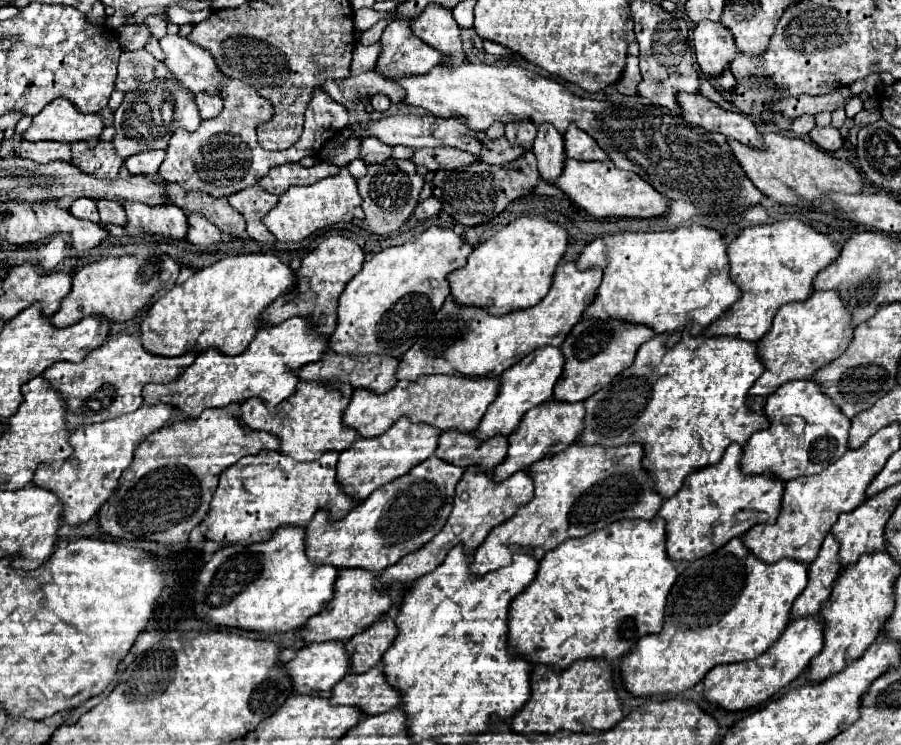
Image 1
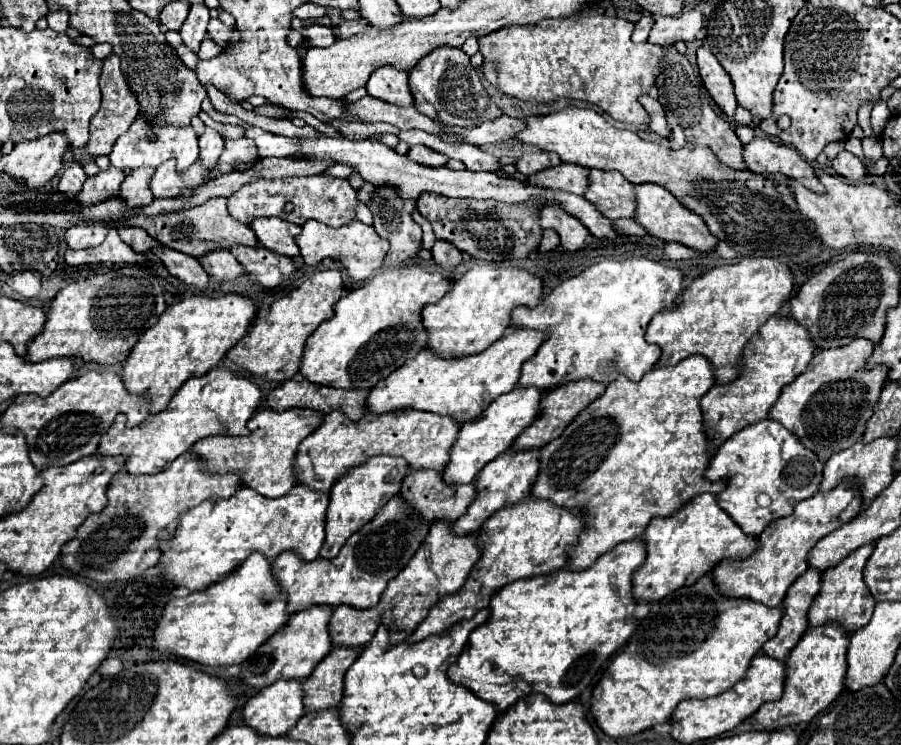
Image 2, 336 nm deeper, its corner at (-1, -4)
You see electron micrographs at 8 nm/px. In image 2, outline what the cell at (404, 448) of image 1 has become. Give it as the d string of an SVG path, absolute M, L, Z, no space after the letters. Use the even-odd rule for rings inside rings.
M371 456L361 466L349 468L345 476L341 476L331 492L329 492L329 508L327 508L327 524L325 524L325 544L321 548L321 558L335 558L345 544L345 540L357 532L363 524L367 524L379 508L383 508L395 494L401 490L401 482L405 474L409 472L409 466L399 456Z

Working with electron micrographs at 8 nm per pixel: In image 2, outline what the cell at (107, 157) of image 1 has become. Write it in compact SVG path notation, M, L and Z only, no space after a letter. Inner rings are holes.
M109 166L107 170L101 170L97 176L89 176L85 180L83 190L77 194L77 200L85 206L91 206L95 202L117 196L123 178L125 178L123 170L115 170L113 166Z

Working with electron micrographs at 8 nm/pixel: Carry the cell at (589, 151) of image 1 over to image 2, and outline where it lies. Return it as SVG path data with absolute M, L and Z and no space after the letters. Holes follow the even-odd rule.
M589 168L589 186L583 196L593 202L605 218L633 218L635 198L631 188L633 184L619 172Z

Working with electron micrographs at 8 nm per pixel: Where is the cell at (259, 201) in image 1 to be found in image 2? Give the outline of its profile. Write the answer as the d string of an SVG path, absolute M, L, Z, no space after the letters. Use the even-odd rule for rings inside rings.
M255 218L251 228L265 248L279 252L283 256L297 256L299 248L295 244L295 236L301 232L301 226L281 218Z

